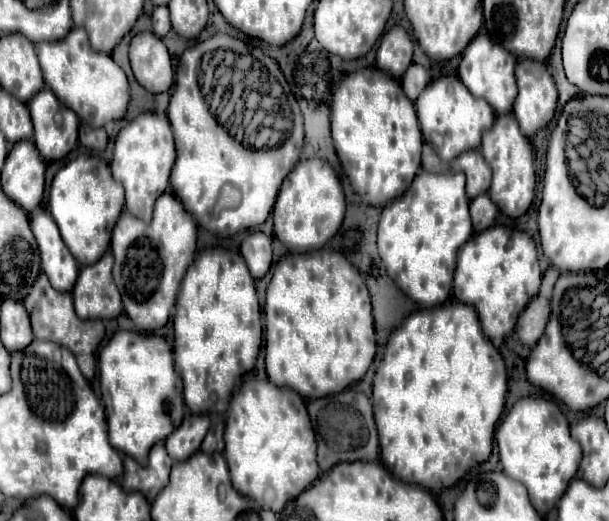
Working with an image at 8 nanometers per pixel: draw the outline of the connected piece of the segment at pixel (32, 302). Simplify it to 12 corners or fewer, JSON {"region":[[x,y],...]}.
{"region":[[42,272],[24,306],[38,340],[58,342],[86,380],[96,374],[102,320],[80,320],[72,296]]}

